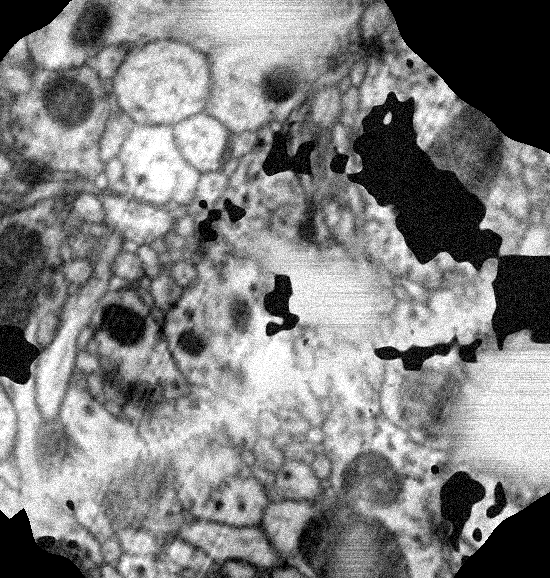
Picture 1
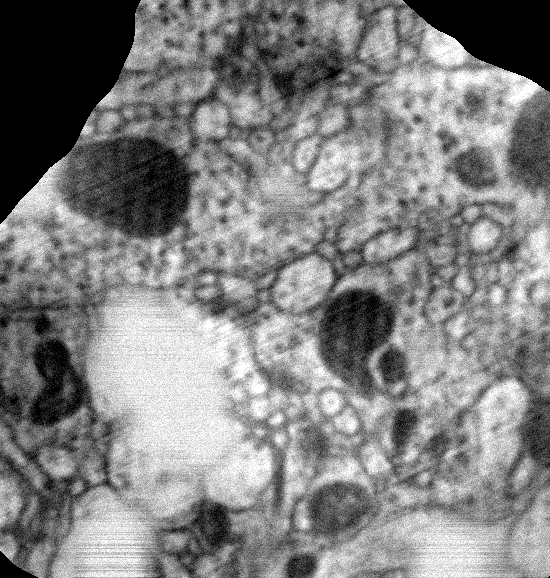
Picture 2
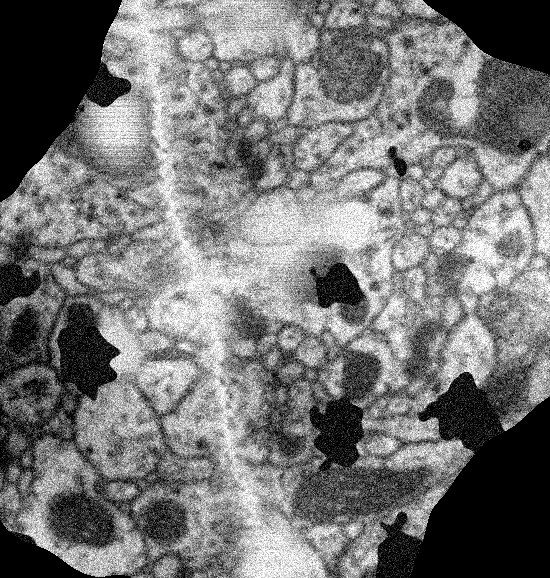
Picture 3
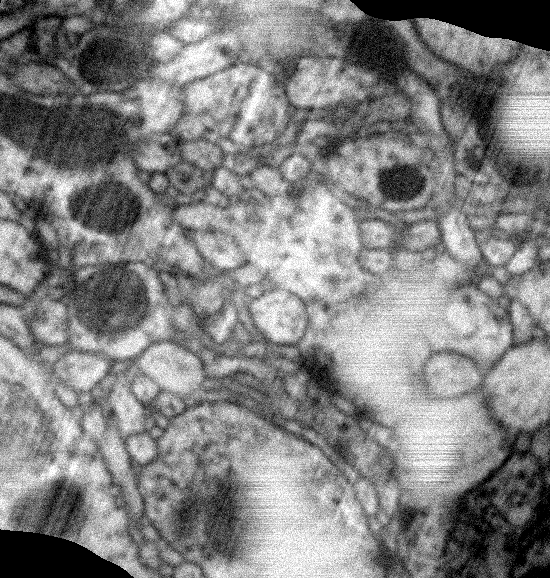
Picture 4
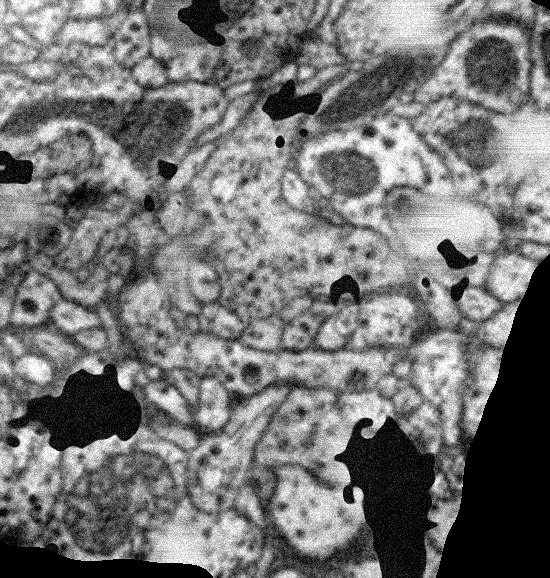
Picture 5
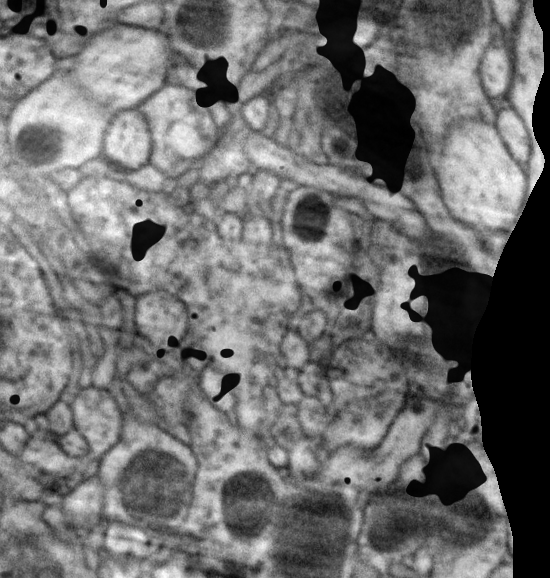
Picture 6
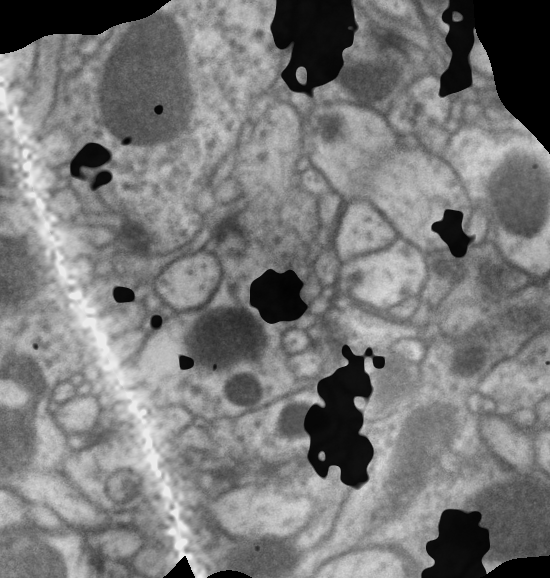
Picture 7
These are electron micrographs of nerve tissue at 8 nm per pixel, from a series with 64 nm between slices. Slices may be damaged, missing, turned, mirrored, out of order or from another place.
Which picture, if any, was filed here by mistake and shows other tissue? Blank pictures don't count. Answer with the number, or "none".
5

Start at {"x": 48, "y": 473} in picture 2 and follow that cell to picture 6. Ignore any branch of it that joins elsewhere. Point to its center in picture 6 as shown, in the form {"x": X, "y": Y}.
{"x": 11, "y": 66}

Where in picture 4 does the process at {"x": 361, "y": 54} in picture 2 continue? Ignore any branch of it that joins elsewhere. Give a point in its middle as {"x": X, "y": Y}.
{"x": 5, "y": 318}

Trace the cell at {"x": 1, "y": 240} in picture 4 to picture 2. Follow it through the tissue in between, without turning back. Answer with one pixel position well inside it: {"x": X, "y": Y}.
{"x": 445, "y": 44}

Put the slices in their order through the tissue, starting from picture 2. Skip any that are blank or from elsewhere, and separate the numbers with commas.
2, 7, 3, 1, 6, 4

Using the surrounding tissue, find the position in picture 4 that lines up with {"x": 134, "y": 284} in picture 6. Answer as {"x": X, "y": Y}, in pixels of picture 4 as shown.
{"x": 311, "y": 349}

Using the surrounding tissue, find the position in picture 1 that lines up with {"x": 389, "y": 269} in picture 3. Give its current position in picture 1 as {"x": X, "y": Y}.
{"x": 218, "y": 391}

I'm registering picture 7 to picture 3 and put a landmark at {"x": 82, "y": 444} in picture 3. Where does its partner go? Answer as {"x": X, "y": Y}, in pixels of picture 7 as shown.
{"x": 449, "y": 174}

